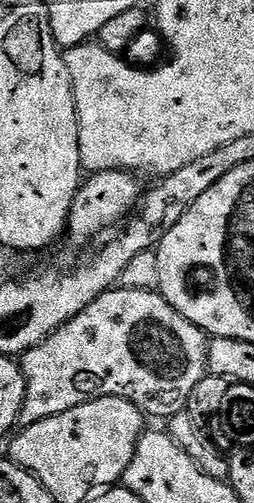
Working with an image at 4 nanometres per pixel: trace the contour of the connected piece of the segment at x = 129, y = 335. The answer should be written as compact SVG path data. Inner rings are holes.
M117 286L103 292L94 302L90 302L90 306L86 306L86 310L70 318L38 346L19 357L18 363L26 382L26 398L22 402L19 427L29 428L34 426L34 422L42 422L42 418L62 414L74 406L107 396L132 400L149 417L167 418L185 411L194 386L208 372L208 341L205 332L178 314L178 310L174 310L174 306L170 306L159 291L130 290Z

